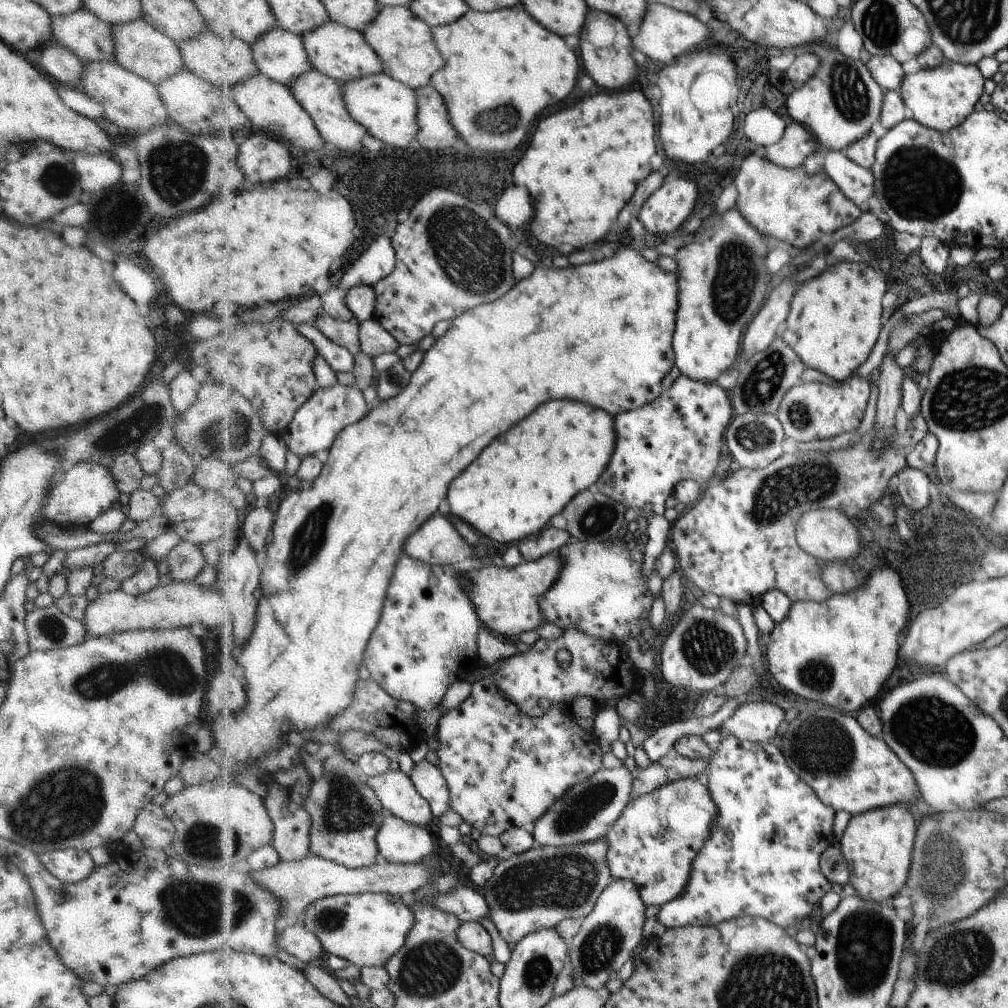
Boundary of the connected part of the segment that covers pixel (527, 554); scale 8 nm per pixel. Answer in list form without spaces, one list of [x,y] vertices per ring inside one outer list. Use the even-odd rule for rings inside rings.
[[[549,527],[532,537],[526,537],[519,542],[519,551],[524,561],[533,561],[550,553],[556,553],[568,544],[569,531]]]

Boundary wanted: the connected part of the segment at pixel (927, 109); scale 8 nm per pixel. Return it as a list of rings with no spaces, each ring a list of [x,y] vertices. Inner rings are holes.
[[[945,58],[936,68],[904,75],[899,91],[910,118],[925,127],[946,132],[961,125],[974,112],[974,106],[984,92],[984,77],[978,65],[955,63]]]

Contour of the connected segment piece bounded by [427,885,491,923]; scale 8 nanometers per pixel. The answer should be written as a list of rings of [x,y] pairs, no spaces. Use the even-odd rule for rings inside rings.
[[[462,885],[449,895],[441,895],[436,899],[427,897],[427,901],[442,910],[457,914],[464,923],[490,919],[491,912],[485,896],[468,886]]]

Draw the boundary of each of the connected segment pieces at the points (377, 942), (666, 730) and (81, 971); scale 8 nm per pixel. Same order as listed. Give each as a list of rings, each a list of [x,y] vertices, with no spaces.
[[[386,893],[341,894],[314,902],[301,918],[314,931],[331,955],[347,958],[354,965],[386,967],[389,960],[407,945],[409,934],[417,924],[408,899]]]
[[[730,697],[720,707],[720,710],[712,716],[693,716],[687,720],[682,718],[681,720],[668,722],[668,724],[662,724],[652,732],[652,736],[649,736],[641,743],[641,746],[651,762],[656,762],[664,755],[673,753],[673,746],[679,738],[690,735],[701,737],[709,730],[718,729],[725,720],[728,720],[736,712],[741,701],[744,702],[745,699]]]
[[[11,842],[11,846],[7,848],[8,860],[13,862],[28,878],[31,889],[34,891],[37,900],[37,909],[39,917],[42,919],[44,928],[47,932],[50,944],[59,954],[64,965],[71,968],[84,981],[92,981],[101,984],[103,987],[108,985],[120,986],[121,984],[144,978],[150,974],[152,970],[166,964],[178,956],[188,956],[188,954],[200,954],[205,952],[218,951],[223,949],[234,949],[242,953],[256,953],[260,956],[275,957],[281,950],[277,936],[278,919],[282,913],[285,913],[285,903],[277,895],[264,889],[259,885],[248,872],[246,867],[224,868],[208,870],[208,868],[200,868],[176,858],[170,851],[153,849],[144,847],[140,852],[132,854],[132,851],[126,847],[126,850],[118,852],[115,856],[111,856],[111,862],[108,866],[95,866],[92,874],[79,883],[65,883],[58,880],[53,874],[46,870],[39,859],[39,855],[32,852],[29,848]]]

